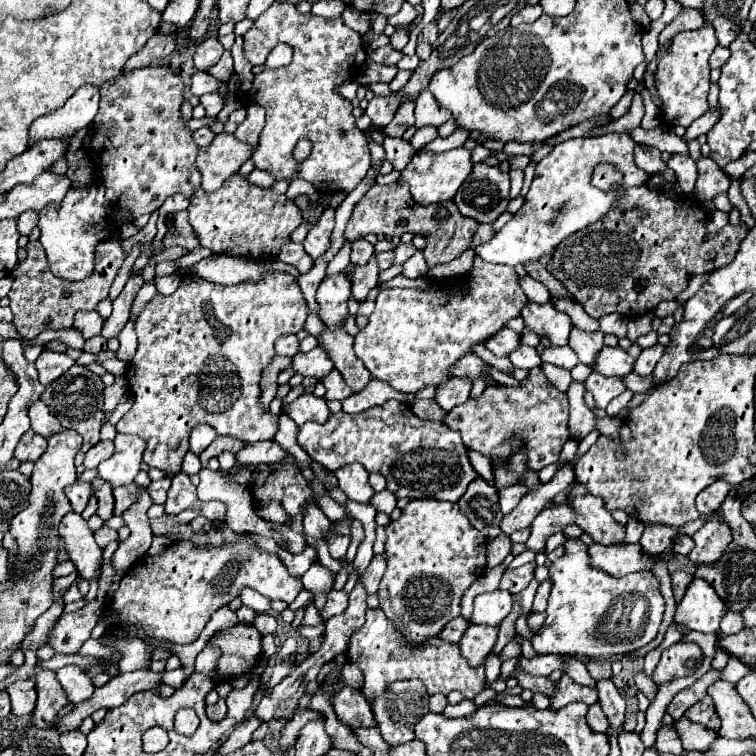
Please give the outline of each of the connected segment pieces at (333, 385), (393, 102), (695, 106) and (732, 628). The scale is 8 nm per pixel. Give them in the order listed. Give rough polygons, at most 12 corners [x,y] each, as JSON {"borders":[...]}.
{"borders":[[[337,370],[323,378],[327,400],[345,400],[353,390]],[[373,96],[365,112],[373,126],[381,128],[393,120],[399,100]],[[709,22],[679,32],[659,60],[655,90],[667,126],[709,110]],[[739,612],[721,618],[723,634],[733,634],[743,628]]]}

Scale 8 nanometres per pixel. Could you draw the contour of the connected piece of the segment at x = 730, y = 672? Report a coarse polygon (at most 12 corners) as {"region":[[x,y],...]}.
{"region":[[731,657],[722,670],[722,680],[738,682],[751,666]]}

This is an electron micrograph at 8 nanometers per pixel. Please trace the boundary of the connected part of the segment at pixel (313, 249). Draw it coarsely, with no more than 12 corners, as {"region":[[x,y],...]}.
{"region":[[327,208],[303,248],[313,260],[329,250],[335,210]]}

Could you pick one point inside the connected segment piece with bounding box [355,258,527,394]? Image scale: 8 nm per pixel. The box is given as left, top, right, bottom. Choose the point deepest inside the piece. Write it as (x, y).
(412, 338)

